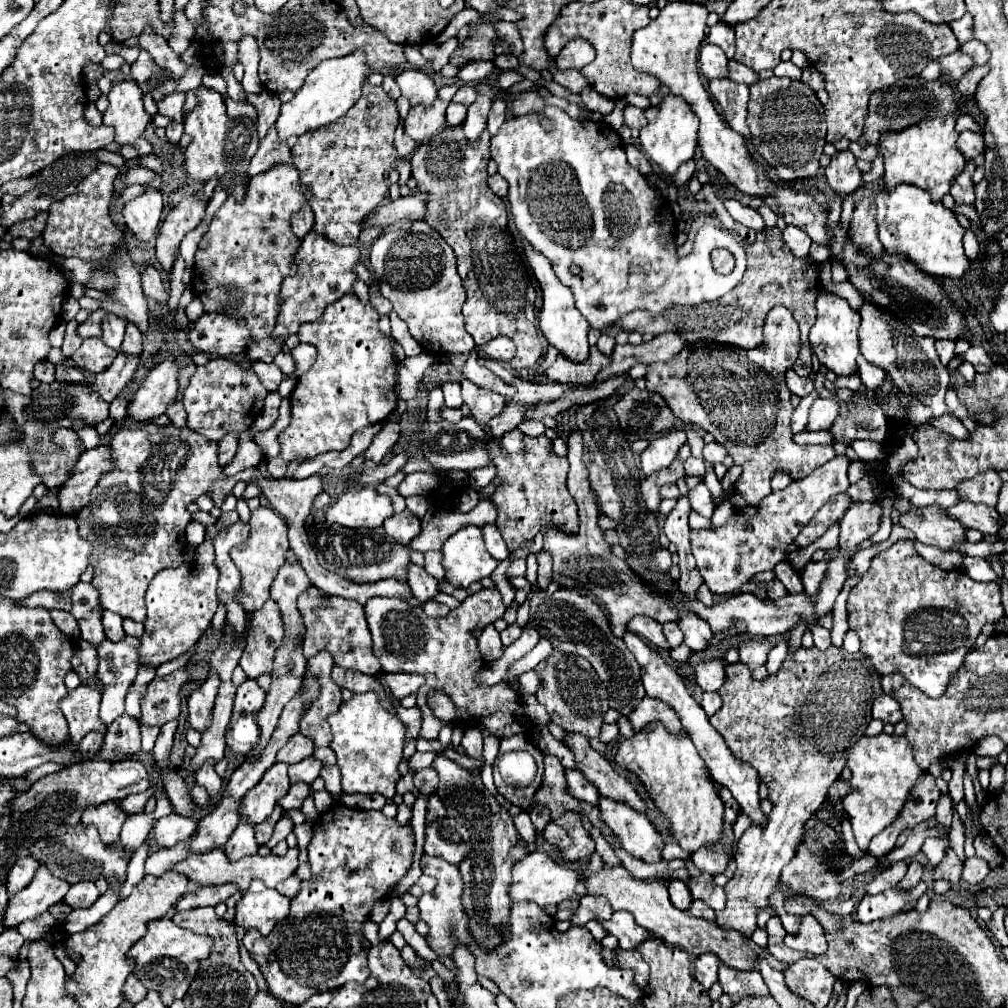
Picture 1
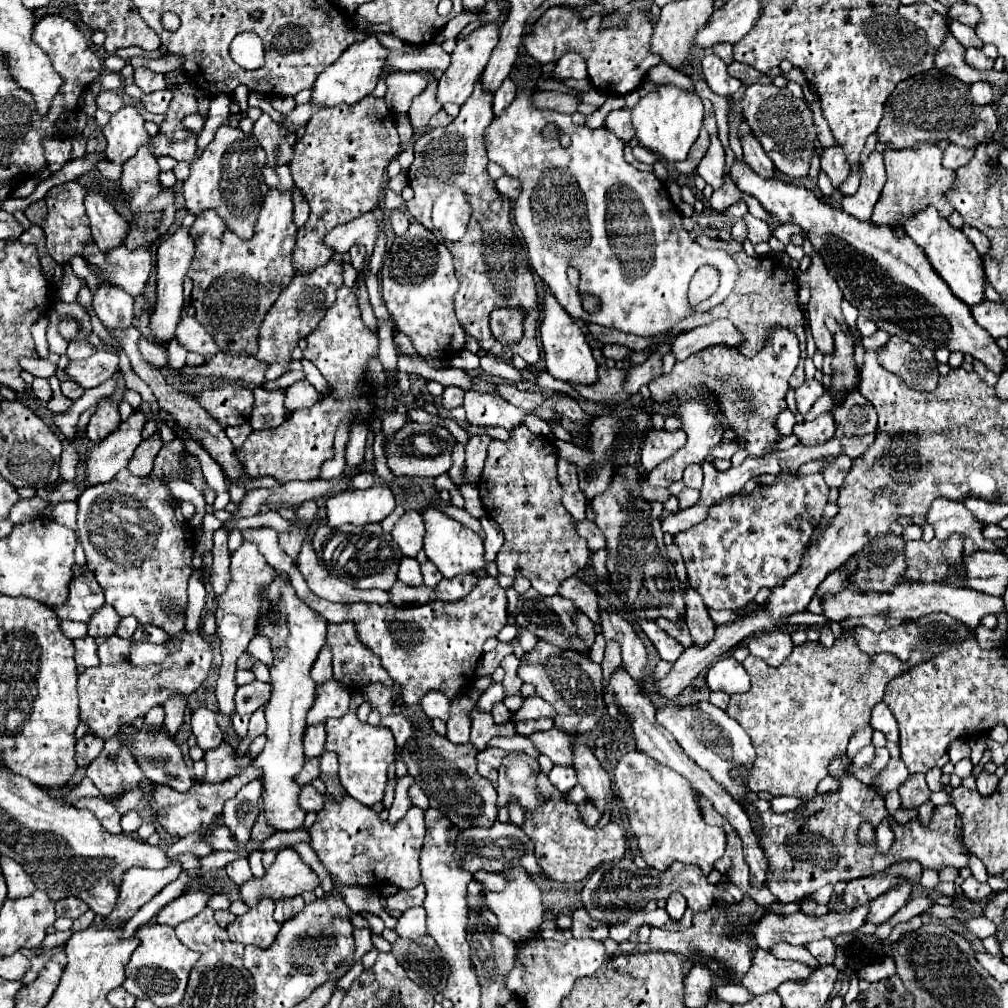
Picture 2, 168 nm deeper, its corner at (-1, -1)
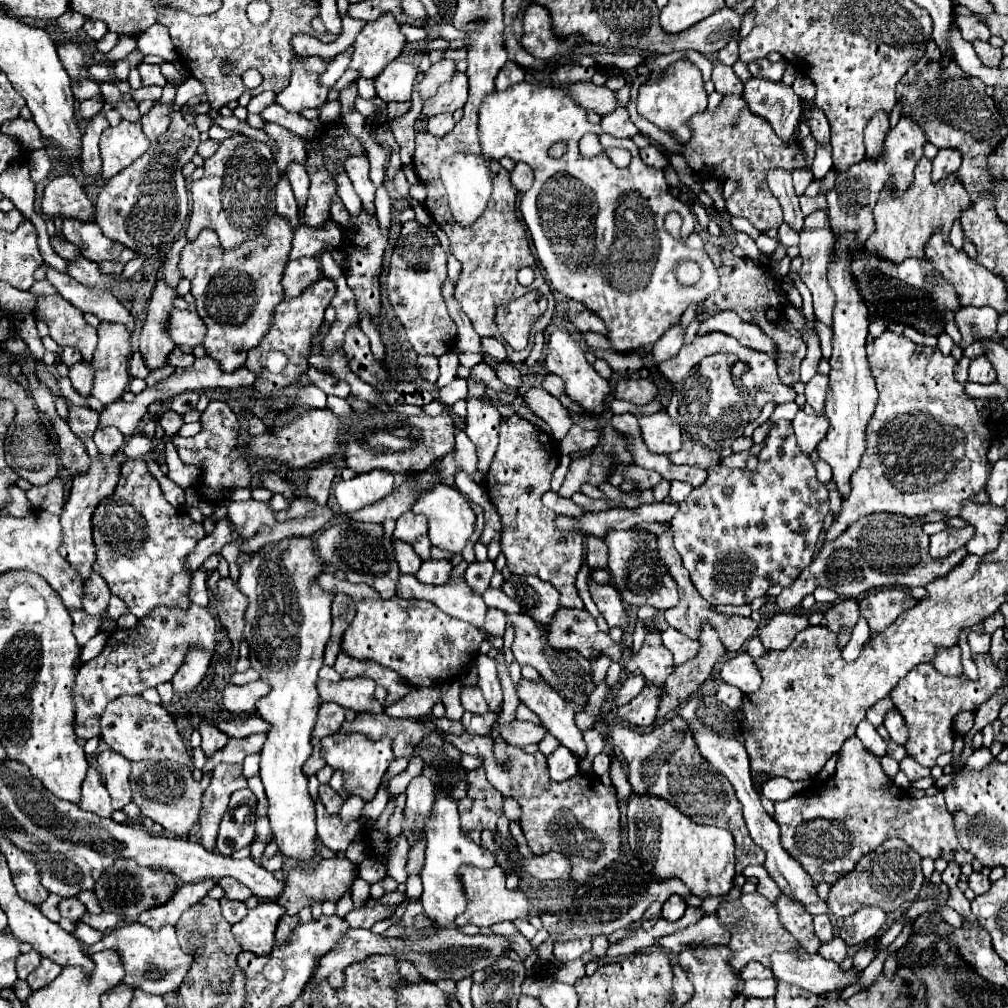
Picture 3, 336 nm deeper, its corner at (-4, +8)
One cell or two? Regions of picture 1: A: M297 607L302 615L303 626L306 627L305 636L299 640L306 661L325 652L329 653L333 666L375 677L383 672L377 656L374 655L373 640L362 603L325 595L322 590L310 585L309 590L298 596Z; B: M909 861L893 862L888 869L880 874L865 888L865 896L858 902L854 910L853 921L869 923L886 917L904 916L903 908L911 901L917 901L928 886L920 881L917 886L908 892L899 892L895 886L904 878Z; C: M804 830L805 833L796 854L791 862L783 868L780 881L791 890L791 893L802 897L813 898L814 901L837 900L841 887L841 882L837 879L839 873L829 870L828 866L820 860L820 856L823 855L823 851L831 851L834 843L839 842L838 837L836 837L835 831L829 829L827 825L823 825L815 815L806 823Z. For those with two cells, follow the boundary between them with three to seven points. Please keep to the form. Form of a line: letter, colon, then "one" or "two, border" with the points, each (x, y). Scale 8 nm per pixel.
A: one
B: two, border (894, 888), (891, 887), (866, 895)
C: one

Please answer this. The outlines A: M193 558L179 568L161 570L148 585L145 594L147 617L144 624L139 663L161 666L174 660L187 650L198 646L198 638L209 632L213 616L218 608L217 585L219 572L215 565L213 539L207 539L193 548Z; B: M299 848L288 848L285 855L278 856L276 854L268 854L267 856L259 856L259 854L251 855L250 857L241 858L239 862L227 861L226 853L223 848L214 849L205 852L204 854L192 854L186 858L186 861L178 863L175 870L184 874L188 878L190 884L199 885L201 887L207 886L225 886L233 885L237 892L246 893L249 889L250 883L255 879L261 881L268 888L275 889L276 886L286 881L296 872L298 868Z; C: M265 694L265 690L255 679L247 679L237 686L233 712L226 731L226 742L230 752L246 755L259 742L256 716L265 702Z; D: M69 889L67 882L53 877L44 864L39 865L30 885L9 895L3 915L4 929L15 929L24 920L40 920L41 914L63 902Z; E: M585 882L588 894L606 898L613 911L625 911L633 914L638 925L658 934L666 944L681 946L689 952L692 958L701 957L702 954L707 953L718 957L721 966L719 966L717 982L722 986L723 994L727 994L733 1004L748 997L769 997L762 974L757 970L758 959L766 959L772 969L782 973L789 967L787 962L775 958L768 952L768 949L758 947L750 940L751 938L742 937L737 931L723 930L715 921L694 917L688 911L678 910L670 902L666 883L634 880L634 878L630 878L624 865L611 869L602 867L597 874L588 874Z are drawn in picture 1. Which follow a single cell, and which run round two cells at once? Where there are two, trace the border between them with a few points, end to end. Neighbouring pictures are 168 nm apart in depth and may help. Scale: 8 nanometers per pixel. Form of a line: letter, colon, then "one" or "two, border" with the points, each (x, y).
A: one
B: one
C: one
D: one
E: two, border (721, 965), (724, 964), (740, 970), (756, 969)

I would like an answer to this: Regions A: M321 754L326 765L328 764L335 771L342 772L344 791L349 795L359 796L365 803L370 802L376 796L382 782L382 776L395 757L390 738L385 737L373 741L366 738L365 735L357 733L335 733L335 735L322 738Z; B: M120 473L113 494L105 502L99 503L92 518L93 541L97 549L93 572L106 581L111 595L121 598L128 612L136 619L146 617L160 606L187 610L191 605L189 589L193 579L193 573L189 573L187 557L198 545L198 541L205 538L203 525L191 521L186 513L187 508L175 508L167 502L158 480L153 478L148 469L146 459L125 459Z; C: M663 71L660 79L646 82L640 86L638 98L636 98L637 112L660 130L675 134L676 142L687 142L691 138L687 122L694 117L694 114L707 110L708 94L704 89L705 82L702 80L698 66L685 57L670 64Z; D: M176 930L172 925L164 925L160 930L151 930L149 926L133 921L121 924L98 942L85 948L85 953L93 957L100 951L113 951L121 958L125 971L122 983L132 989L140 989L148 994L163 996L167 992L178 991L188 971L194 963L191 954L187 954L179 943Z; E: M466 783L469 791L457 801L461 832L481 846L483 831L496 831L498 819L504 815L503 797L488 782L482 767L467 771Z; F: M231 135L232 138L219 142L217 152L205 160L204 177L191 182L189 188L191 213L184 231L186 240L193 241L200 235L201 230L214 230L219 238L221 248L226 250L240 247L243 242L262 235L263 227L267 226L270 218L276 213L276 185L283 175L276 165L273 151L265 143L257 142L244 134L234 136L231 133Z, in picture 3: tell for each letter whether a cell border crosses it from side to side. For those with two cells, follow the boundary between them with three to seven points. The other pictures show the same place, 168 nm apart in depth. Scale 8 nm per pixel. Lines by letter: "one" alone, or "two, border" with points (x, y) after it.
A: one
B: one
C: one
D: one
E: one
F: one

